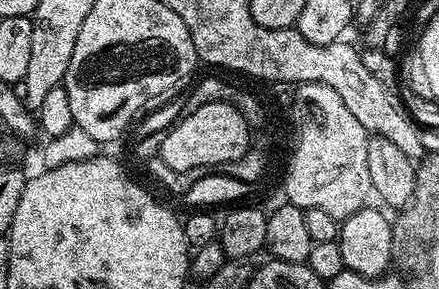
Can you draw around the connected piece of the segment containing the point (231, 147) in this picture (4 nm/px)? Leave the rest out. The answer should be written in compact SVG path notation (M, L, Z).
M208 103L197 111L188 110L162 140L158 157L175 170L196 170L200 166L219 168L227 162L236 162L249 153L253 131L242 112L230 103Z

